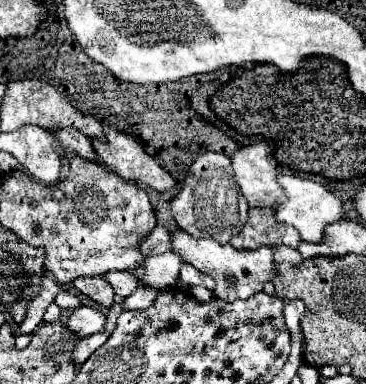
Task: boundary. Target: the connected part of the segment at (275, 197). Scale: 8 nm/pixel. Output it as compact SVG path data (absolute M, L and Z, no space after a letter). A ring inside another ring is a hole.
M266 141L250 143L230 155L240 193L252 207L276 207L284 201L280 185L276 185L276 165Z

